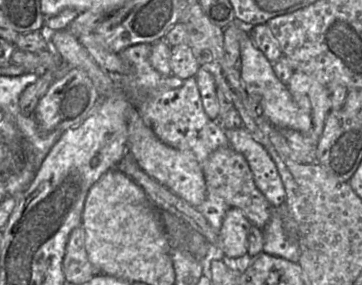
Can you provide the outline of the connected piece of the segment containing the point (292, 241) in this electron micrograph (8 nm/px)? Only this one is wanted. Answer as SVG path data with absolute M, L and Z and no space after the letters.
M273 209L266 225L261 229L263 252L298 262L300 247L297 237L288 236L283 227L280 209Z

